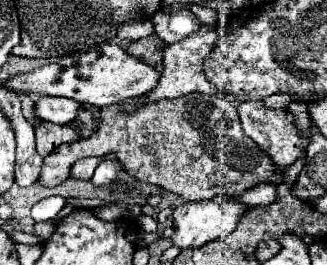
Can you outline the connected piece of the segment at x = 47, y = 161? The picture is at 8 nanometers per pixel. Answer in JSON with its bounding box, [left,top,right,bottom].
[38,92,284,202]

